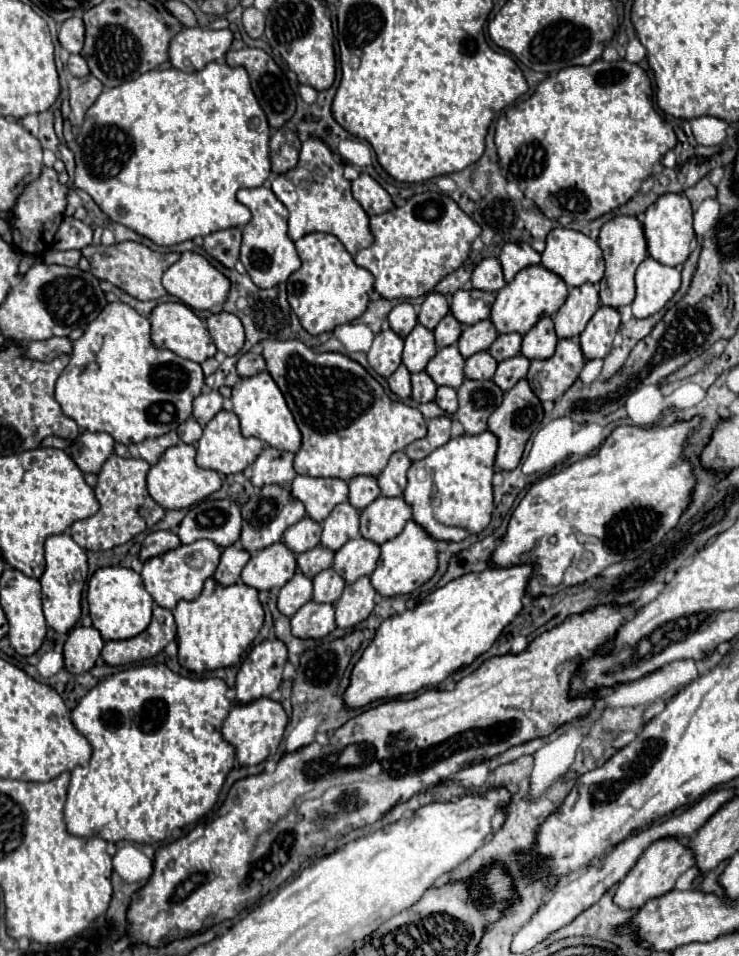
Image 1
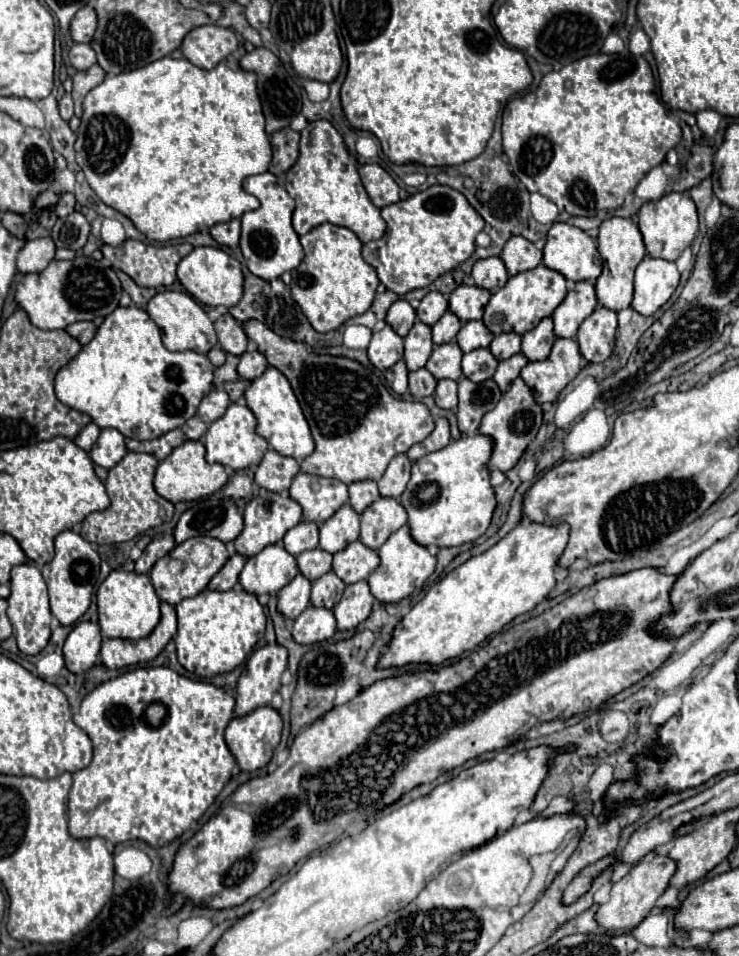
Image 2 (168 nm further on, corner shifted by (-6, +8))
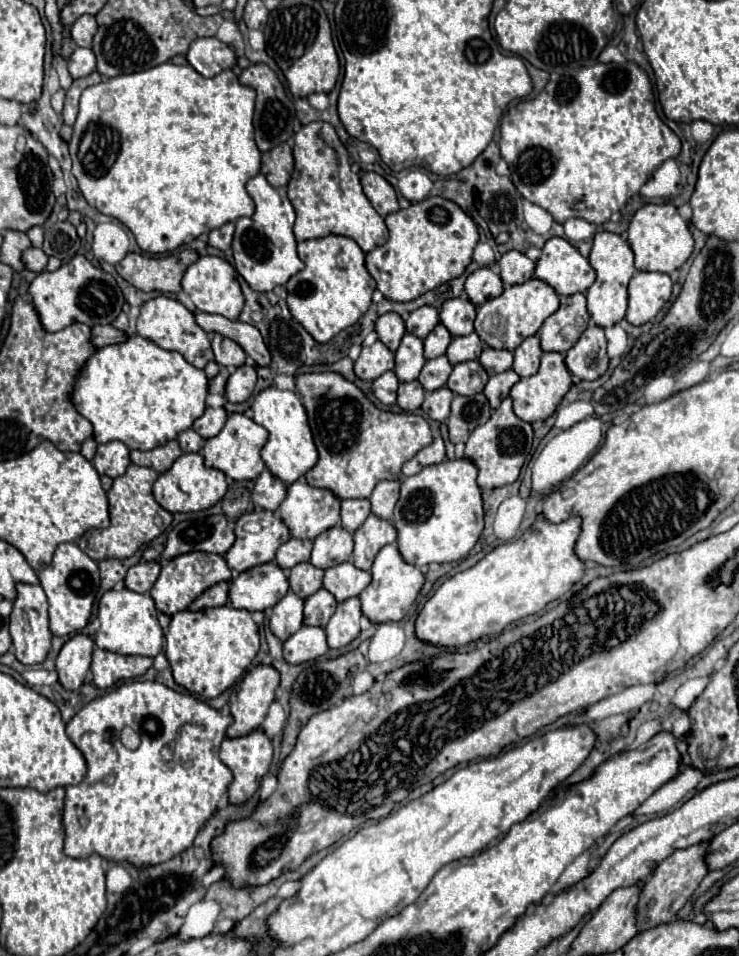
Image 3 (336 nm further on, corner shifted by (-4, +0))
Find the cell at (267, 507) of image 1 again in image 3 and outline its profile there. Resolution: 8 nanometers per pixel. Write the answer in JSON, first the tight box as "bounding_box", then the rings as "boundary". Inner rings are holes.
{"bounding_box":[225,510,291,572],"boundary":[[[254,510],[242,515],[237,520],[234,533],[237,538],[235,538],[235,544],[229,548],[229,552],[225,554],[225,560],[229,568],[235,568],[237,572],[245,572],[253,566],[271,562],[275,558],[277,548],[291,538],[289,528],[279,518],[279,512],[267,512],[267,510]]]}

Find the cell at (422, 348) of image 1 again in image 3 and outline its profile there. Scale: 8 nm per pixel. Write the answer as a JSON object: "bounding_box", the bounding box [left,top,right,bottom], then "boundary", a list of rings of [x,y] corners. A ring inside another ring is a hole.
{"bounding_box":[395,334,425,382],"boundary":[[[405,334],[397,352],[395,352],[395,374],[399,382],[411,382],[419,376],[425,364],[423,358],[423,340],[413,334]]]}

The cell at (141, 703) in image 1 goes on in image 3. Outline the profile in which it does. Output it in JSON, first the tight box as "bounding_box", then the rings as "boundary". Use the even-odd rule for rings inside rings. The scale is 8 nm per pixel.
{"bounding_box":[63,682,233,868],"boundary":[[[123,682],[105,696],[83,706],[67,724],[69,740],[87,760],[87,774],[81,784],[65,788],[63,852],[71,858],[89,858],[91,854],[99,854],[105,860],[129,862],[141,868],[167,862],[167,858],[175,858],[175,854],[187,850],[199,828],[215,812],[217,802],[233,780],[231,770],[219,760],[219,746],[231,722],[231,716],[223,716],[219,710],[213,710],[195,696],[175,692],[159,682]],[[147,720],[157,722],[157,732],[149,734],[145,730]],[[125,726],[133,728],[141,736],[141,746],[137,750],[125,748],[119,740],[119,732]]]}

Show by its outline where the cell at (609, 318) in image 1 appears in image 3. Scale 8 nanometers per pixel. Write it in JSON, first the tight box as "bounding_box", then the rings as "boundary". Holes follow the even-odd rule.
{"bounding_box":[565,324,609,380],"boundary":[[[589,324],[579,342],[565,354],[567,370],[579,380],[597,380],[609,366],[603,328]]]}

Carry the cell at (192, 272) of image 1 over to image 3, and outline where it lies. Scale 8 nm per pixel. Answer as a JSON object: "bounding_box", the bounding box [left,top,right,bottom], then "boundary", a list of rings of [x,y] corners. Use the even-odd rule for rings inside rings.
{"bounding_box":[183,256,243,320],"boundary":[[[201,256],[195,264],[191,264],[183,276],[183,290],[189,294],[191,302],[197,310],[209,314],[221,314],[229,320],[237,320],[239,312],[243,310],[243,292],[237,280],[235,268],[217,256]]]}

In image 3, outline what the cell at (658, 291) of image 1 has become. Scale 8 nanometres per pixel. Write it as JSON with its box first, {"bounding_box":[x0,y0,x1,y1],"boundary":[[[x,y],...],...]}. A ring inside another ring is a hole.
{"bounding_box":[627,272,671,326],"boundary":[[[635,272],[629,282],[627,322],[641,326],[657,316],[663,304],[671,298],[671,278],[661,272]]]}

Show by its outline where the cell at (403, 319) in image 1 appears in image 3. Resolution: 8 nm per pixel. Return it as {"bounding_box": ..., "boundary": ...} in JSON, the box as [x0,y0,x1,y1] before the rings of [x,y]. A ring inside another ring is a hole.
{"bounding_box":[375,312,405,352],"boundary":[[[389,312],[389,314],[383,314],[377,322],[375,322],[375,332],[379,336],[379,340],[391,350],[395,352],[403,334],[405,334],[405,324],[401,320],[399,314],[395,312]]]}

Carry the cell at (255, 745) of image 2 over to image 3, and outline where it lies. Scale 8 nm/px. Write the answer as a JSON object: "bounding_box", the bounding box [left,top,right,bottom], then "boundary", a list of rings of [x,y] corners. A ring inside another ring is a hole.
{"bounding_box":[219,730,273,804],"boundary":[[[255,730],[241,738],[225,738],[219,748],[219,758],[233,772],[233,782],[229,786],[229,802],[245,804],[257,792],[261,778],[269,772],[271,758],[273,758],[273,746],[263,730]]]}

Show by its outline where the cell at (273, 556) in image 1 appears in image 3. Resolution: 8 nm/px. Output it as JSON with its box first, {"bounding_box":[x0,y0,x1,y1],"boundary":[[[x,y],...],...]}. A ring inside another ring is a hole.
{"bounding_box":[229,562,289,612],"boundary":[[[267,562],[241,572],[229,586],[229,604],[233,608],[249,612],[265,612],[273,608],[289,590],[285,572],[275,564]]]}

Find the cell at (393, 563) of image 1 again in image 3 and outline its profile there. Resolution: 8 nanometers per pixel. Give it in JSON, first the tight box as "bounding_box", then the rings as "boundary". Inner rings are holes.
{"bounding_box":[359,544,425,624],"boundary":[[[389,544],[389,546],[383,546],[379,550],[379,554],[375,556],[375,562],[373,562],[373,568],[371,568],[371,584],[359,594],[359,600],[361,600],[361,612],[363,616],[373,622],[373,624],[383,624],[383,622],[399,622],[405,618],[405,614],[409,612],[409,608],[413,606],[421,586],[423,586],[423,580],[425,576],[419,572],[419,568],[407,564],[397,546],[395,544]]]}

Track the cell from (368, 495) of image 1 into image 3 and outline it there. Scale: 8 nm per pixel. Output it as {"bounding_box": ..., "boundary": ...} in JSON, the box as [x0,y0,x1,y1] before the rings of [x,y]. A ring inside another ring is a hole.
{"bounding_box":[341,498,371,532],"boundary":[[[353,498],[353,500],[343,500],[341,502],[341,526],[347,532],[355,532],[365,522],[365,518],[369,514],[371,514],[369,500]]]}

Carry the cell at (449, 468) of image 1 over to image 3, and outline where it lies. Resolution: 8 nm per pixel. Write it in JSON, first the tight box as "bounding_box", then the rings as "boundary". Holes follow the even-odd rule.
{"bounding_box":[393,460,483,566],"boundary":[[[445,460],[441,464],[425,466],[419,474],[409,476],[401,482],[401,496],[395,504],[393,512],[393,526],[397,528],[397,548],[405,562],[413,566],[425,564],[443,564],[443,562],[457,562],[463,560],[469,550],[477,544],[483,532],[483,502],[481,490],[475,482],[477,466],[471,460]]]}

